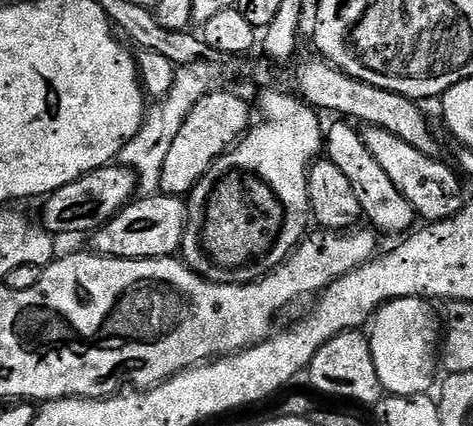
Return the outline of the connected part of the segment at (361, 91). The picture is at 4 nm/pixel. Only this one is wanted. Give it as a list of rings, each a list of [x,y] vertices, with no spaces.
[[[313,56],[310,62],[301,62],[293,74],[296,93],[301,101],[318,111],[330,110],[333,116],[344,116],[357,124],[387,128],[391,136],[399,136],[399,140],[407,140],[411,148],[419,148],[423,156],[441,158],[441,146],[414,99],[403,96],[399,92],[387,92],[383,88],[375,88],[375,84],[367,84],[363,80],[355,80],[347,76],[337,66],[325,61],[320,56]]]

